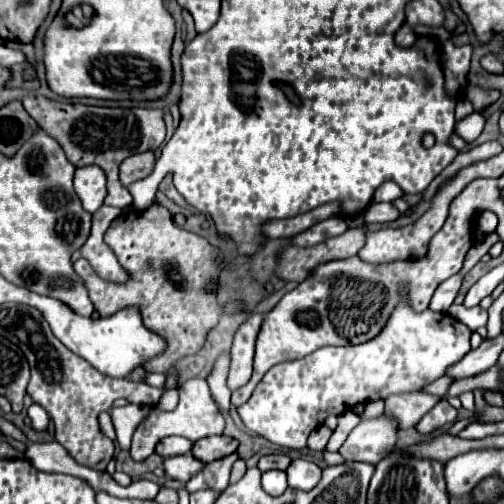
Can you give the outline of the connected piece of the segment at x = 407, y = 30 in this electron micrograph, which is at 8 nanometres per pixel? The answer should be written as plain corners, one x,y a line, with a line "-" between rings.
405,23
405,25
399,29
399,33
395,35
395,41
397,41
397,45
401,45
401,47
409,47
409,45
413,45
413,41
415,41
415,33
413,33
413,29

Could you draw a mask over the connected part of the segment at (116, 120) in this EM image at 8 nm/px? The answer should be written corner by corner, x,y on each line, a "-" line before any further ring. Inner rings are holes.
29,95
23,99
25,111
39,123
39,127
57,139
63,147
67,159
75,165
75,159
93,159
107,175
107,197
105,205
127,207
131,203
129,191
119,183
119,163
125,157
143,153
147,149
157,149
165,141
163,113
149,109
109,109
109,107
89,107
75,103
51,101
41,95

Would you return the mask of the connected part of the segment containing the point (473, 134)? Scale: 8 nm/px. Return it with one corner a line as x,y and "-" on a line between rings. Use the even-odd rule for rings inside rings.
473,111
471,115
463,117
461,121
457,121
455,124
455,132
459,137
463,137
465,141
473,141
479,137
481,129
483,129
483,123
485,123
485,117
477,111

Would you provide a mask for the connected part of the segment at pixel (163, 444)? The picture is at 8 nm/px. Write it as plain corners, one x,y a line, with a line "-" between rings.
165,437
163,441
159,441
159,445
155,447
155,451
163,457
173,457
173,455
185,455
191,453
193,443
189,439
183,437

